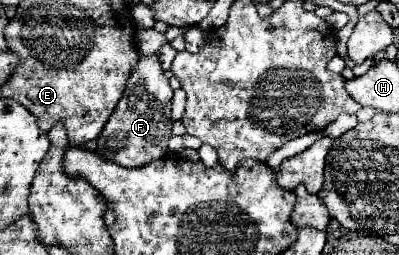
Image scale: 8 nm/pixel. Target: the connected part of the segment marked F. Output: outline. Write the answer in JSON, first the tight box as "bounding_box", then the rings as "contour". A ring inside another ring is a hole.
{"bounding_box":[97,56,173,168],"contour":[[[141,56],[137,68],[127,80],[123,98],[119,100],[115,112],[107,120],[103,132],[97,138],[97,154],[105,160],[127,168],[141,168],[151,160],[167,154],[167,142],[171,138],[171,98],[173,88],[163,76],[159,56]]]}

